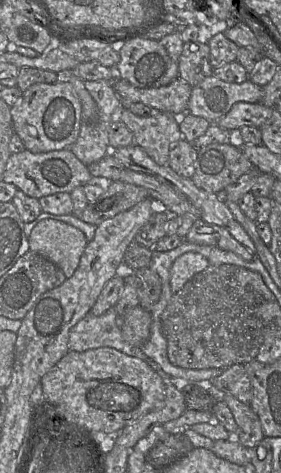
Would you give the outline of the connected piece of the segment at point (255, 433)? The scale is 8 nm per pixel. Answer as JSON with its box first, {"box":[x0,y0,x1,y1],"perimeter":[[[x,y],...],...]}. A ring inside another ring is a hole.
{"box":[222,395,265,448],"perimeter":[[[222,395],[222,400],[230,408],[237,424],[234,439],[246,448],[258,446],[265,437],[258,415],[248,404],[242,403],[231,395]]]}

